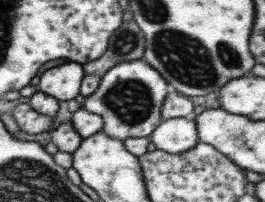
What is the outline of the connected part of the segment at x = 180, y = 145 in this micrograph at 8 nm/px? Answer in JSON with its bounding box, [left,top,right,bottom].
[151,117,199,154]

